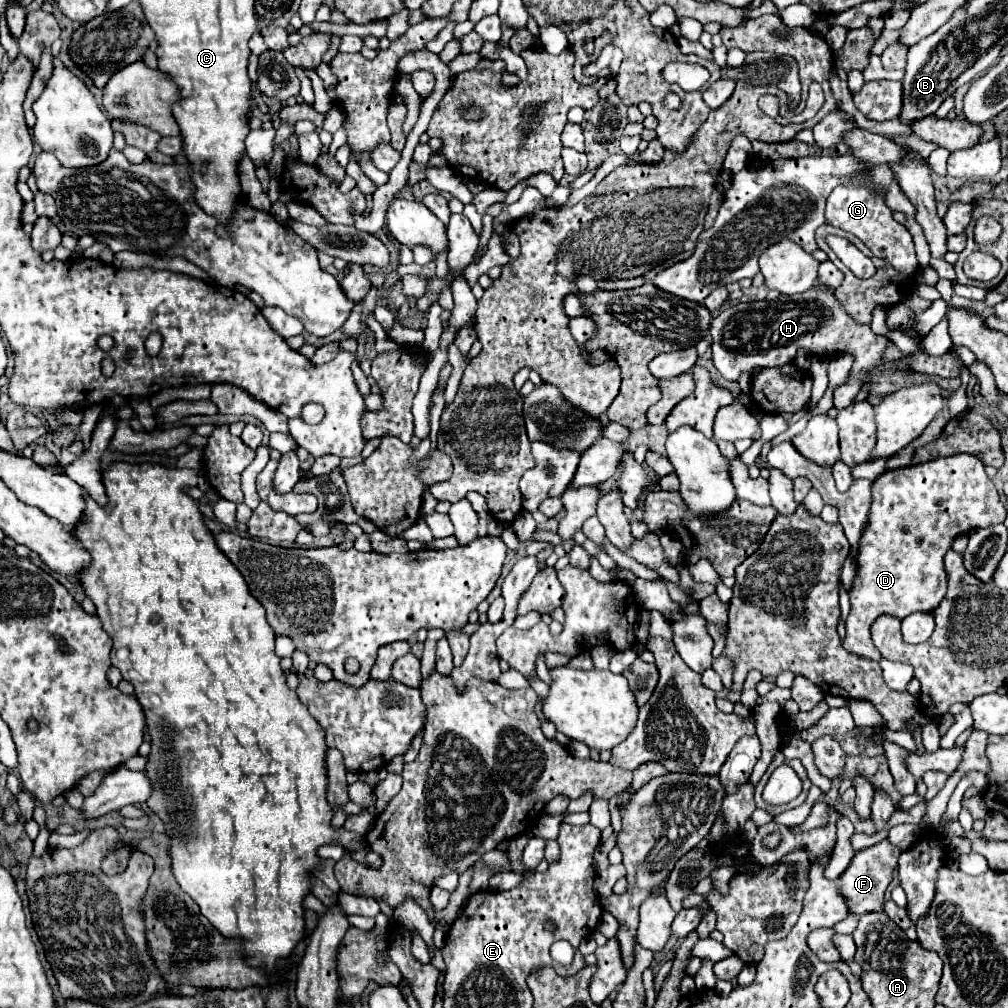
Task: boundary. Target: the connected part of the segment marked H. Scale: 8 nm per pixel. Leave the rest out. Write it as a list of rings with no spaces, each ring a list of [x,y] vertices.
[[[812,287],[806,293],[798,295],[780,295],[774,301],[754,301],[738,303],[716,315],[710,323],[712,335],[712,361],[714,367],[728,381],[738,381],[744,371],[754,367],[782,367],[792,363],[796,351],[804,347],[808,353],[818,357],[834,357],[838,353],[852,353],[854,368],[849,382],[834,391],[834,407],[844,409],[852,403],[860,391],[862,377],[876,365],[882,365],[882,355],[888,345],[888,339],[874,335],[868,325],[858,325],[836,301],[834,291],[826,287]]]

